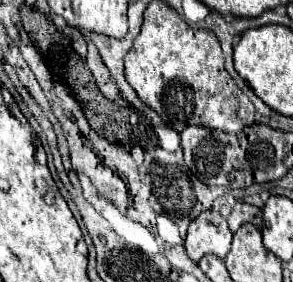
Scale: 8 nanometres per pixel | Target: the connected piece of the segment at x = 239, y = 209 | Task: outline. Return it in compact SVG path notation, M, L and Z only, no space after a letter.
M237 202L235 206L233 206L233 210L231 210L231 216L229 216L229 228L231 228L231 232L237 232L243 224L247 224L247 222L251 222L251 224L255 224L257 228L261 228L261 218L263 218L263 214L261 214L261 210L257 208L257 206L251 206L251 204L245 204L245 202Z

